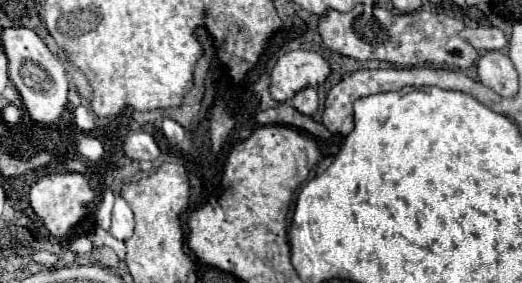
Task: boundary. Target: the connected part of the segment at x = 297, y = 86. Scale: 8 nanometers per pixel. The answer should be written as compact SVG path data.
M301 49L299 51L291 51L291 53L283 55L277 61L277 65L275 65L273 73L271 73L271 85L269 85L271 97L275 101L279 101L279 103L285 103L301 89L319 87L321 83L325 83L325 79L329 75L331 75L331 65L319 53L315 53L315 51L301 51Z

